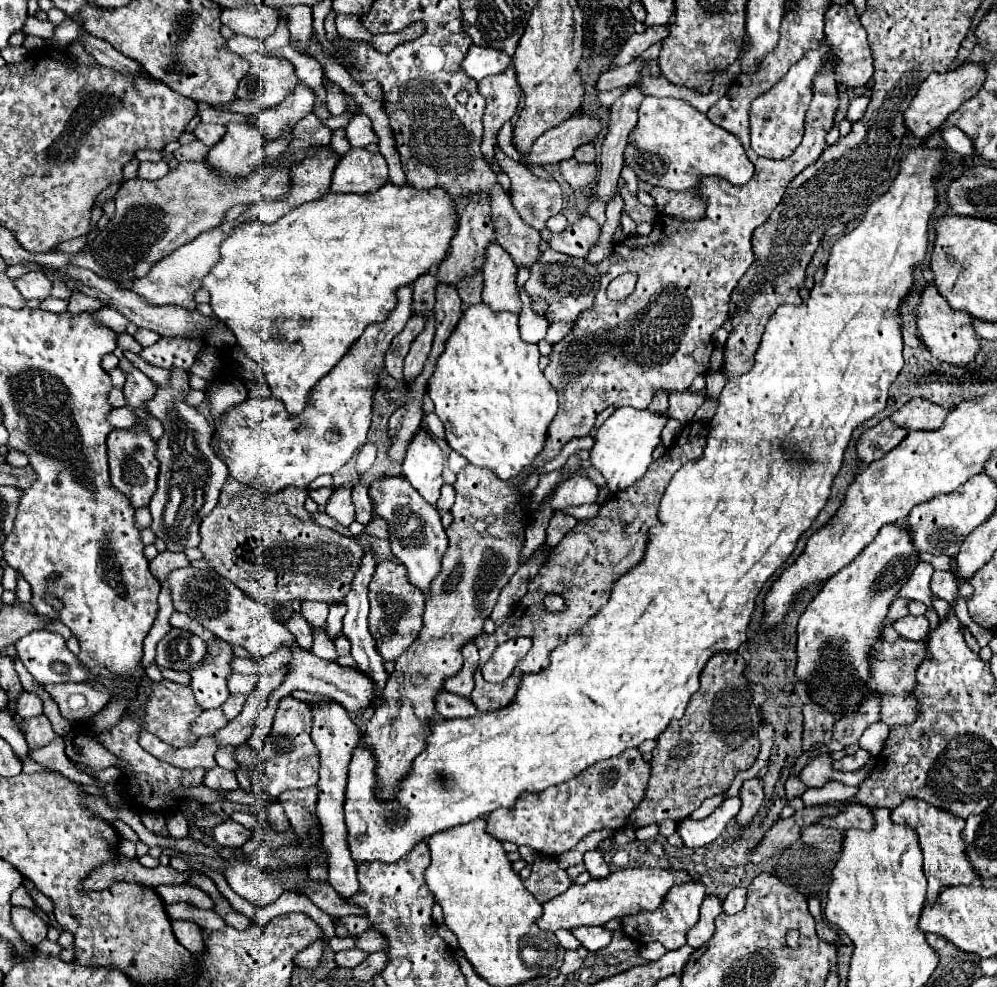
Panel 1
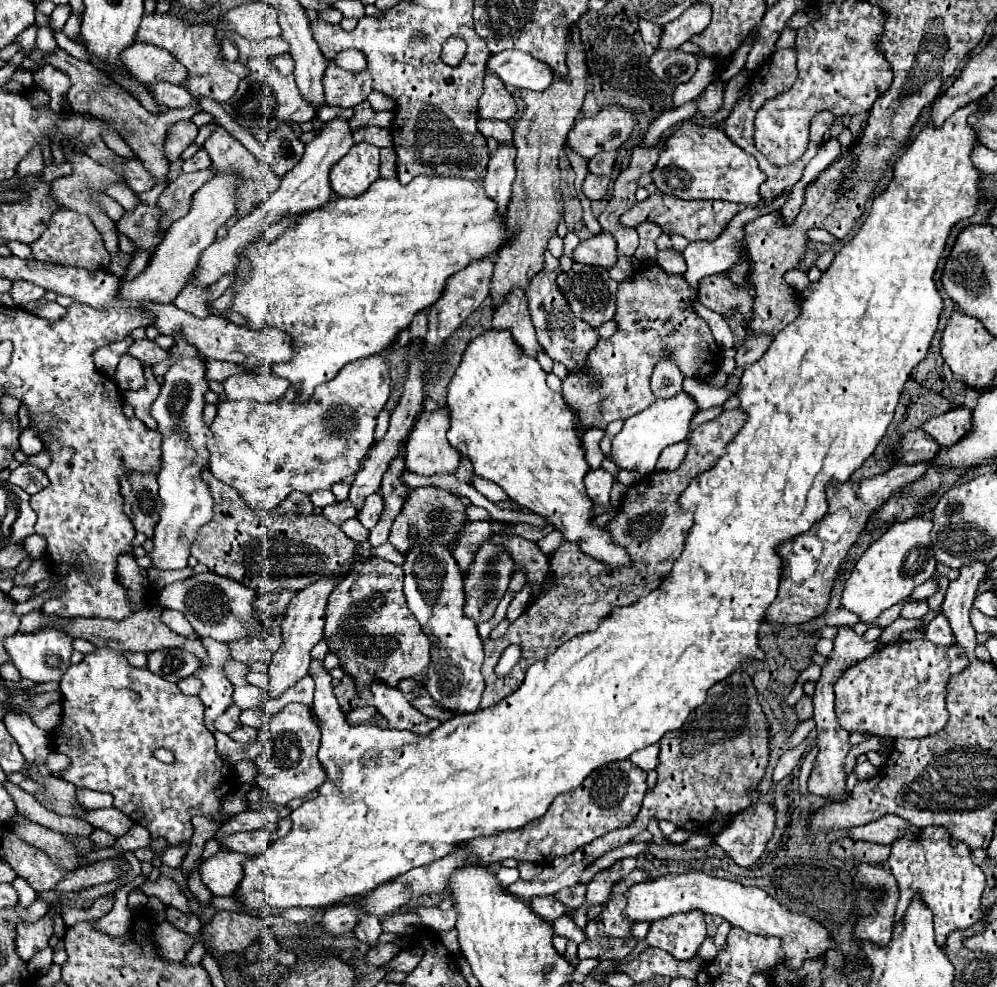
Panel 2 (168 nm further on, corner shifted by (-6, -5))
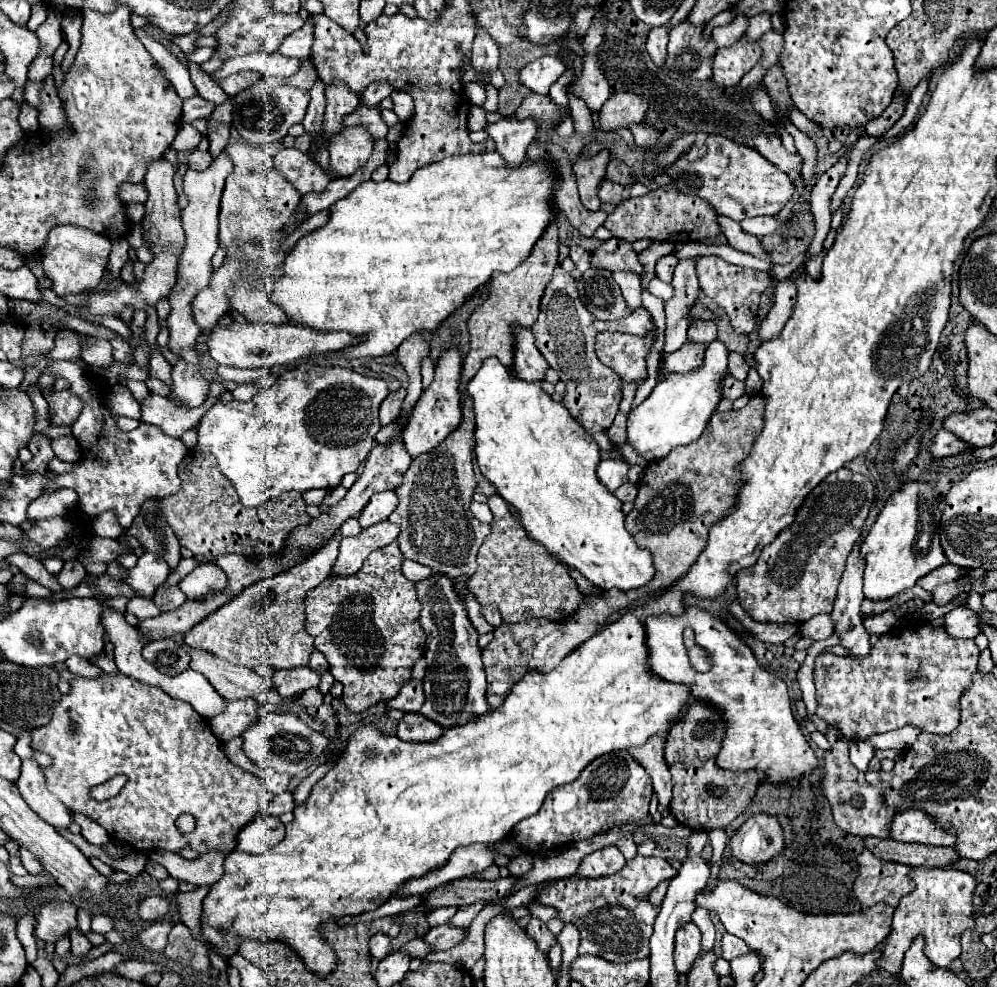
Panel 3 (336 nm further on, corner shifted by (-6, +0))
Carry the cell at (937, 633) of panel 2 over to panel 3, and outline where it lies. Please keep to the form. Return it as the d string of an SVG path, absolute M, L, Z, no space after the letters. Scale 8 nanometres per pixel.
M955 607L949 613L945 613L945 621L943 621L943 629L947 631L947 635L955 637L955 639L973 639L981 633L979 629L979 615L967 607Z

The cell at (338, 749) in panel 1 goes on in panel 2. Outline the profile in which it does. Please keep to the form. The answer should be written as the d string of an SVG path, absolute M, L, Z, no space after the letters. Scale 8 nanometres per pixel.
M361 916L359 918L359 924L355 926L355 934L357 938L367 944L367 946L375 946L379 936L381 936L381 924L379 924L379 918L377 916Z

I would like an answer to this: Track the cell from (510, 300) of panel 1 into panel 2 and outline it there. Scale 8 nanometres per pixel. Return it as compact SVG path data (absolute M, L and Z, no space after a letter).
M513 290L503 308L497 308L493 314L493 328L495 330L509 330L515 344L525 352L527 356L535 358L541 350L541 344L535 338L535 328L531 324L531 316L527 310L527 298L521 290Z

